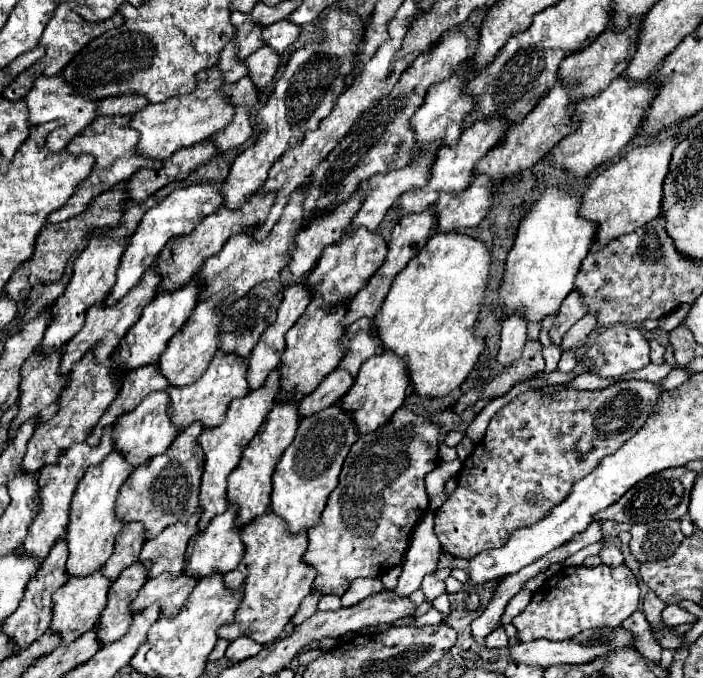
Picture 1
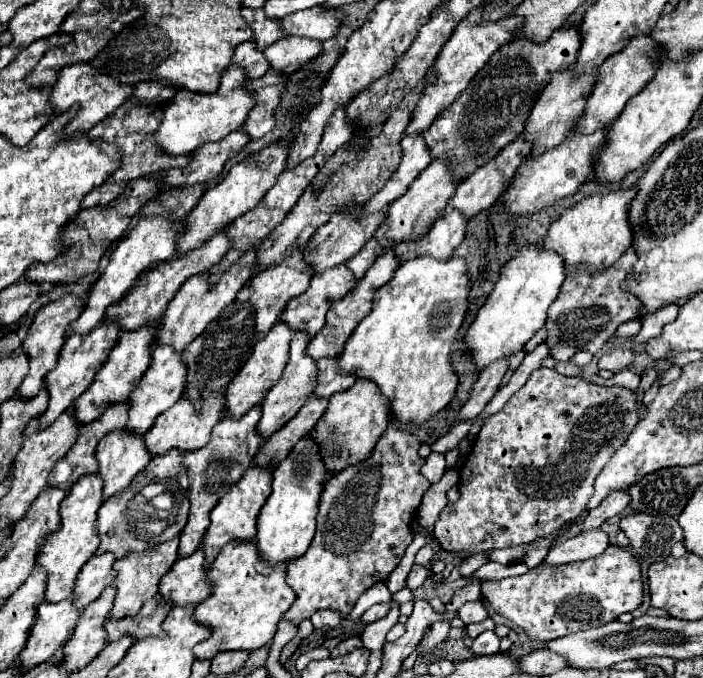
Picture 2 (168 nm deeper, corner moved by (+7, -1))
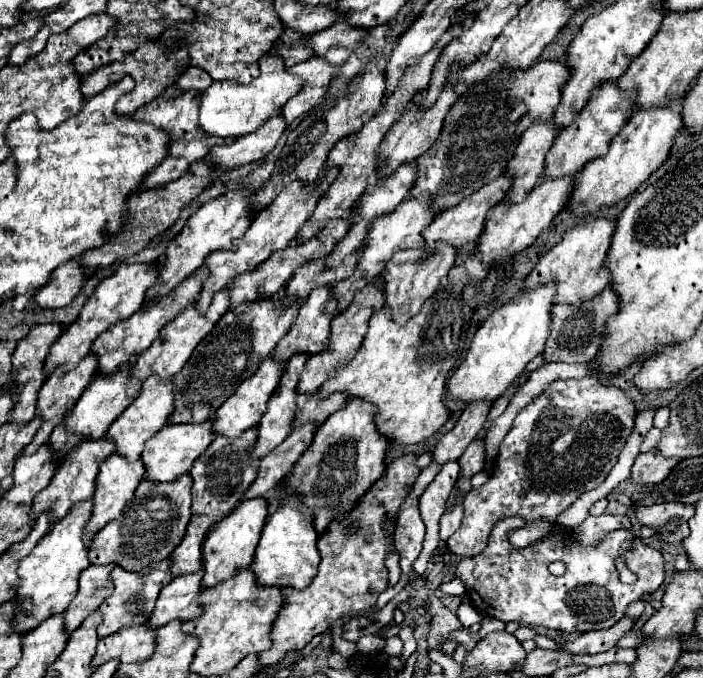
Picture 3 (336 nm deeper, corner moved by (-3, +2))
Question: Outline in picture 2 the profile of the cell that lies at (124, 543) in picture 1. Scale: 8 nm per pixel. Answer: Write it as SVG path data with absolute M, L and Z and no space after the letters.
M93 555L81 569L73 595L77 597L77 609L85 609L89 603L93 603L101 591L113 583L115 571L113 571L113 555Z

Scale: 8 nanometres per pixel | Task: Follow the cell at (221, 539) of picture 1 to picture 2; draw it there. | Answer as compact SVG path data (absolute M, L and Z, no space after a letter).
M197 549L189 557L177 559L171 571L159 583L159 601L173 603L175 607L197 607L201 601L205 601L213 587L207 581L207 569L203 563L203 549Z

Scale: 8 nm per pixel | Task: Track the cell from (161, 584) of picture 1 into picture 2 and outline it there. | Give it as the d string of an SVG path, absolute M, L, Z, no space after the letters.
M157 597L145 601L141 611L135 617L127 619L113 619L105 623L105 631L111 641L117 641L125 635L129 635L135 641L141 641L145 637L157 637L161 635L161 623L165 615L171 611L171 603L161 603Z

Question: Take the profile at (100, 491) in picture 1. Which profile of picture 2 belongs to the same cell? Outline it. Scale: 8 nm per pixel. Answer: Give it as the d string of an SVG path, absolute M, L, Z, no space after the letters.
M89 475L77 481L67 497L61 501L61 529L57 533L51 533L41 541L41 551L37 555L35 565L43 567L47 573L47 587L45 587L45 601L57 603L63 601L73 593L73 585L77 579L77 573L81 567L93 557L93 553L99 547L99 537L95 531L97 511L103 503L103 481L99 475Z

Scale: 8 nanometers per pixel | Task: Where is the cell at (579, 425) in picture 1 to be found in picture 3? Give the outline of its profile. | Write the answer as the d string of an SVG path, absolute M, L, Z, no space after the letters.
M597 376L551 382L547 390L543 390L537 398L519 410L511 430L499 446L495 468L489 474L489 480L483 486L473 488L471 494L463 498L463 522L459 530L449 538L447 548L461 558L481 554L489 542L493 526L507 516L521 516L525 522L557 522L557 516L565 512L581 494L591 492L603 484L609 470L615 466L629 434L635 428L635 414L635 404L625 394L625 390L603 384L597 380Z

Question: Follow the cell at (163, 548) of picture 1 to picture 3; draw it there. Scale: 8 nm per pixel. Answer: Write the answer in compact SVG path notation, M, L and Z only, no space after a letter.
M171 558L163 560L163 562L155 562L149 566L149 570L141 570L141 572L129 572L123 570L121 566L115 566L111 572L113 578L113 594L99 606L99 612L103 616L103 622L99 624L99 636L107 636L113 634L115 630L123 628L123 626L137 626L149 620L155 600L159 596L159 590L163 588L163 584L171 582L173 574L171 574Z

